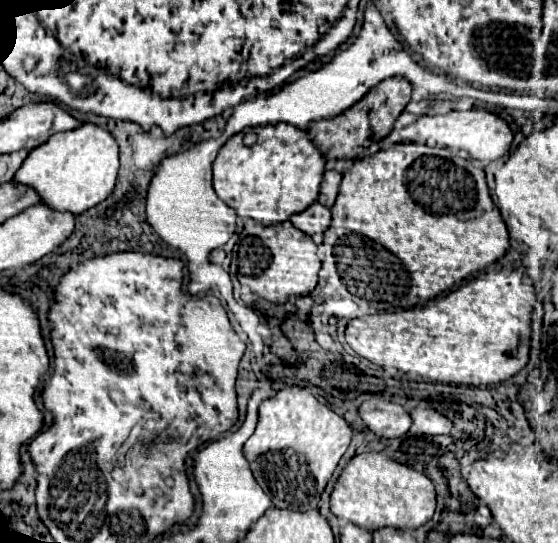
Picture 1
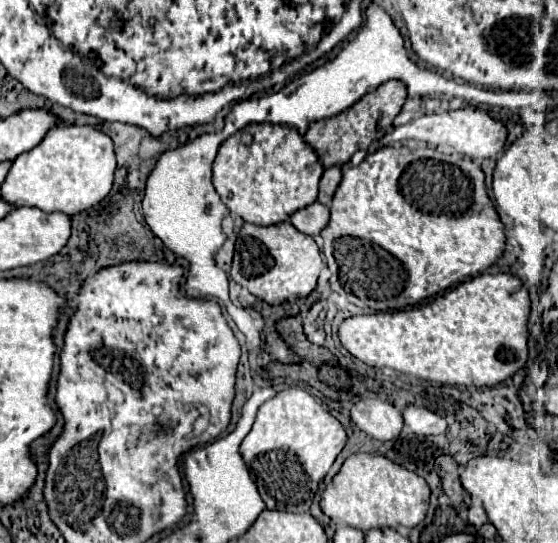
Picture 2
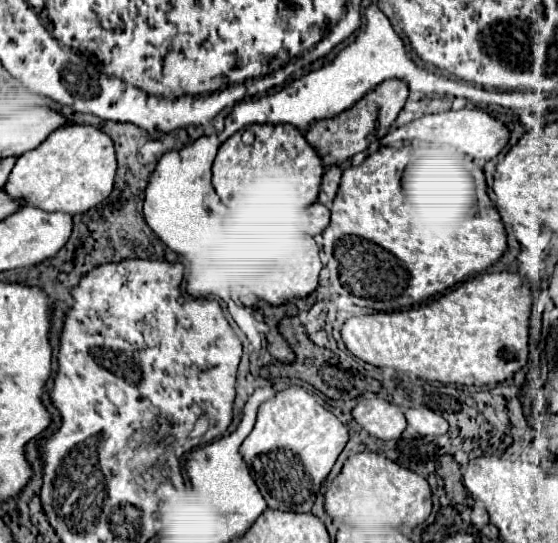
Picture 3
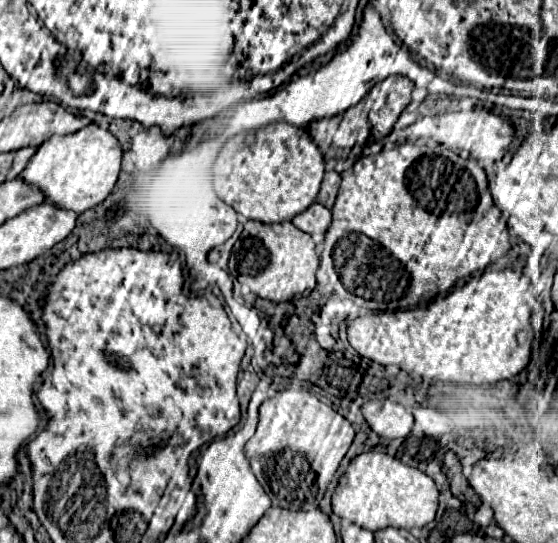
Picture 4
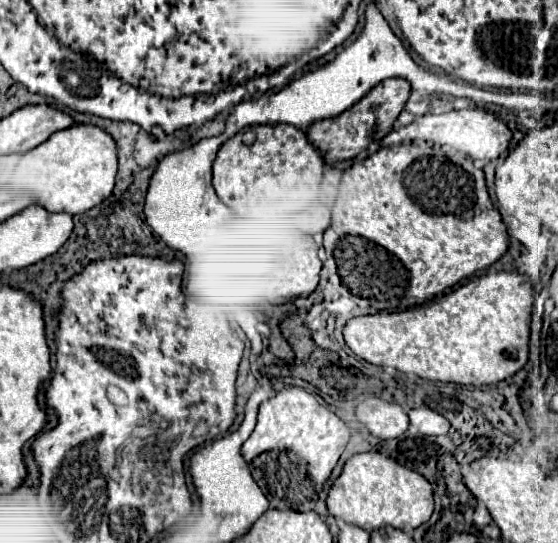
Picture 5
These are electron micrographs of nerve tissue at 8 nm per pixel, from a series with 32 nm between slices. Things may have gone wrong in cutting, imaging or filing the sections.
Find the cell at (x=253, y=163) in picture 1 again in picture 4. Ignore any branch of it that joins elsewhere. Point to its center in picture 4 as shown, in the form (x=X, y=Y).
(x=277, y=179)

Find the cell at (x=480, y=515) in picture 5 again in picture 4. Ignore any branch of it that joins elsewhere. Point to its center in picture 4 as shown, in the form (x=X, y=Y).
(x=485, y=516)

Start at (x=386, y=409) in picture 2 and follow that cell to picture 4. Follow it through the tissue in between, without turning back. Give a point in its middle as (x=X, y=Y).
(x=391, y=420)

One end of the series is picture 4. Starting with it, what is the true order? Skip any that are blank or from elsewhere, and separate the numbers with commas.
4, 1, 5, 3, 2

